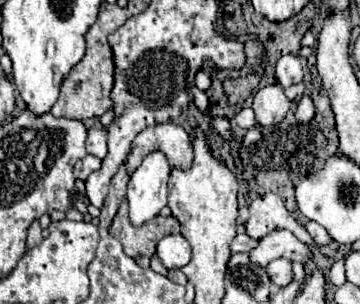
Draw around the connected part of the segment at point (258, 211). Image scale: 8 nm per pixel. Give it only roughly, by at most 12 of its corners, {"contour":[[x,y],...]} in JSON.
{"contour":[[263,194],[249,204],[251,238],[287,228],[309,242],[307,230],[287,212],[281,196]]}

